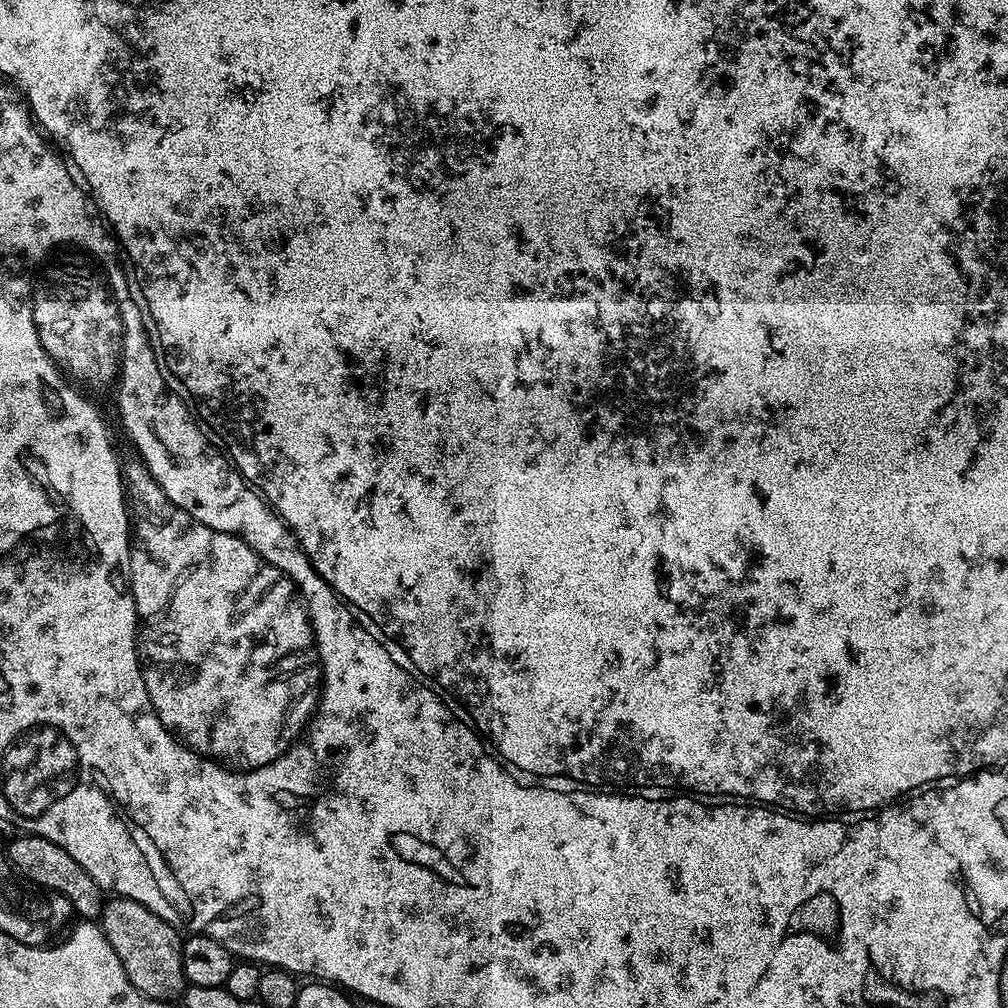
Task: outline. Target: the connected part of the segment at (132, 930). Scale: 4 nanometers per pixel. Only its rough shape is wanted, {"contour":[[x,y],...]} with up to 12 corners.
{"contour":[[112,898],[98,921],[126,978],[175,1001],[186,987],[177,925]]}

